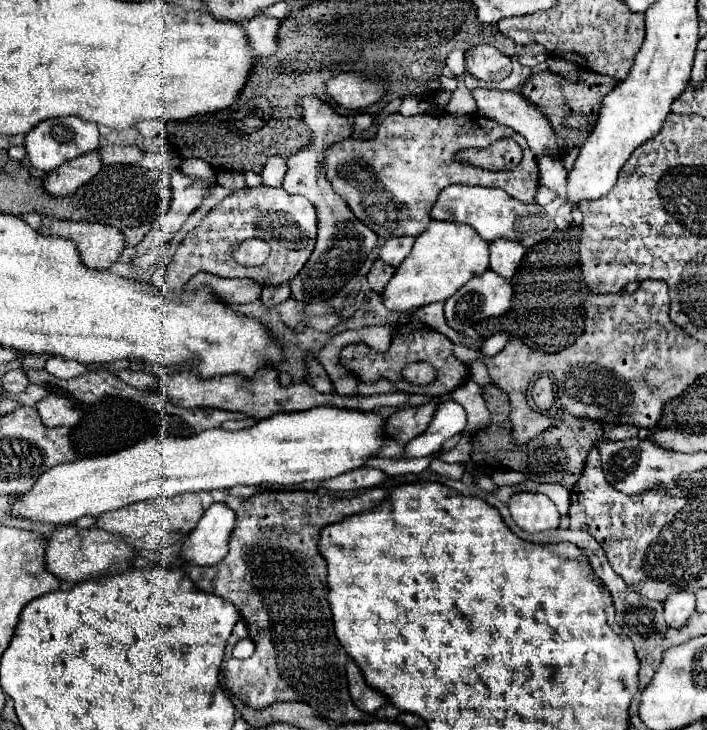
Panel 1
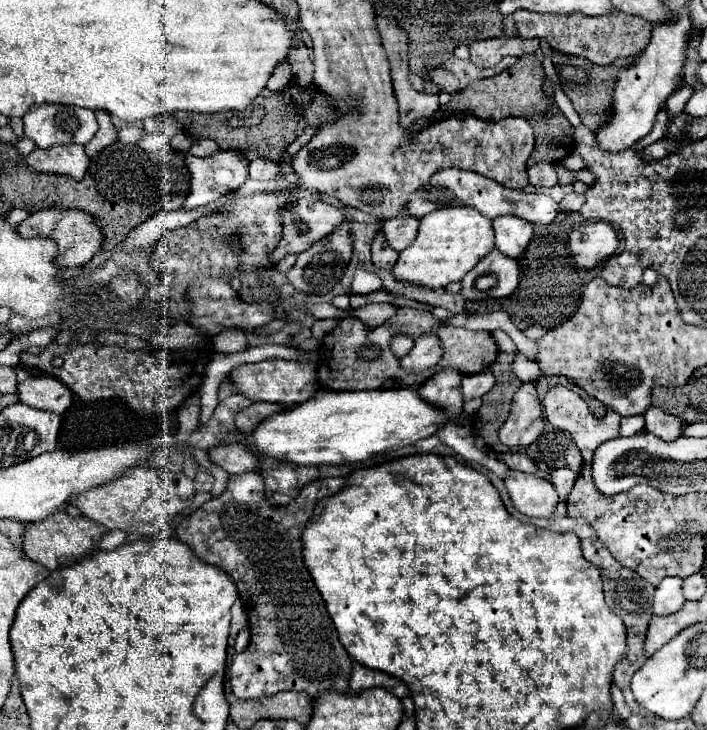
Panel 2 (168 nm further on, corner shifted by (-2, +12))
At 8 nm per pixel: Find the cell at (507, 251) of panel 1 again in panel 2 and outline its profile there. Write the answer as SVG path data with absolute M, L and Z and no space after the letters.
M500 216L494 220L494 232L496 248L510 258L518 258L532 238L532 224L514 216Z

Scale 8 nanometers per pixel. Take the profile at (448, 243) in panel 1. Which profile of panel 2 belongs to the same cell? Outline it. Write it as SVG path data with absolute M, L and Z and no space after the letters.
M440 208L420 218L420 228L414 244L400 252L398 262L392 268L392 276L400 282L444 288L450 282L460 282L478 260L494 250L492 220L484 218L474 208Z

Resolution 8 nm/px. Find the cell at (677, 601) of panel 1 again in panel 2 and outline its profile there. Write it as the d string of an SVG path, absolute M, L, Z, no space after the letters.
M668 576L664 578L654 594L654 614L658 616L668 616L668 614L676 614L682 606L684 606L684 594L682 594L682 578L676 576Z

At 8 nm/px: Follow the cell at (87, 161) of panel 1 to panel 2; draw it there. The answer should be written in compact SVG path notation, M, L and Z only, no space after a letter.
M64 144L64 146L54 146L48 150L36 148L26 156L26 162L32 170L42 172L42 174L62 174L74 180L82 180L90 158L84 150L84 146L76 144Z

